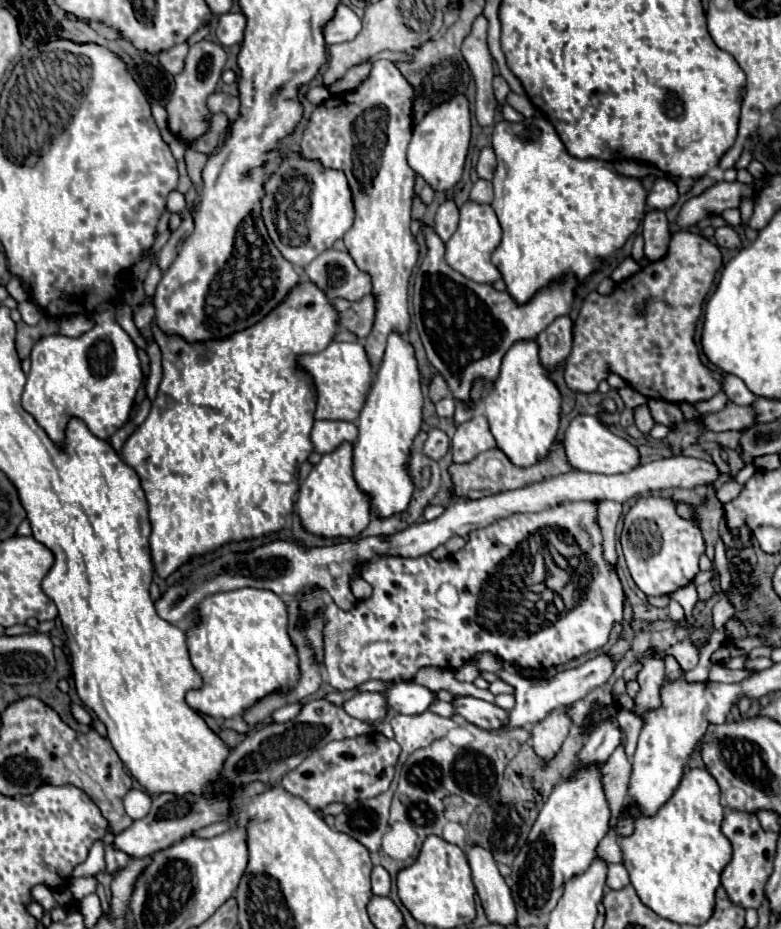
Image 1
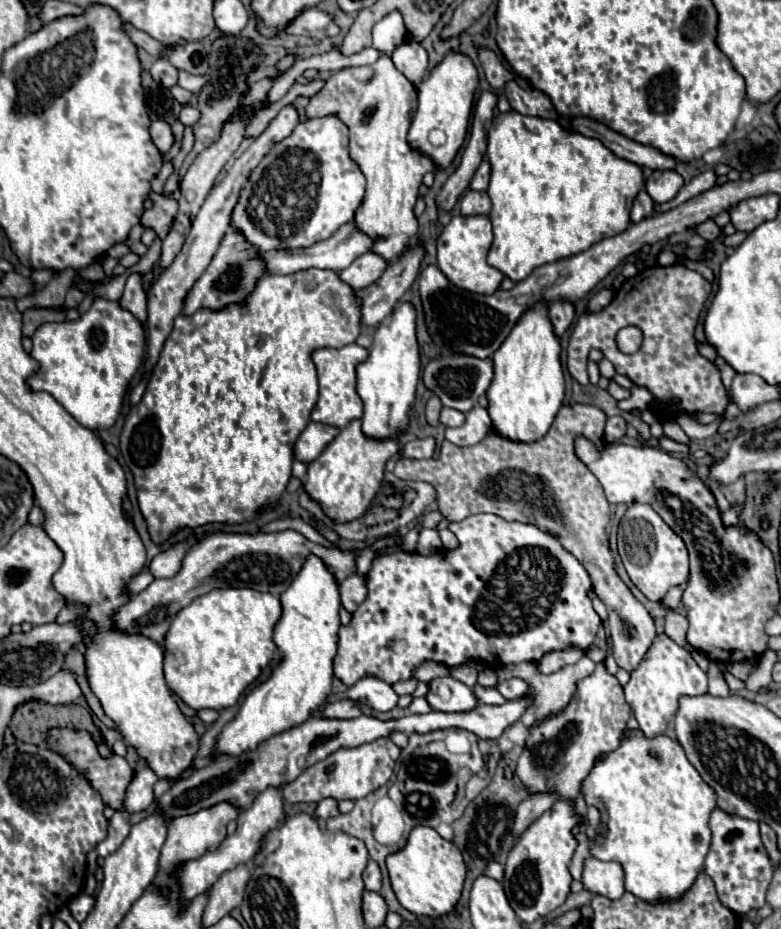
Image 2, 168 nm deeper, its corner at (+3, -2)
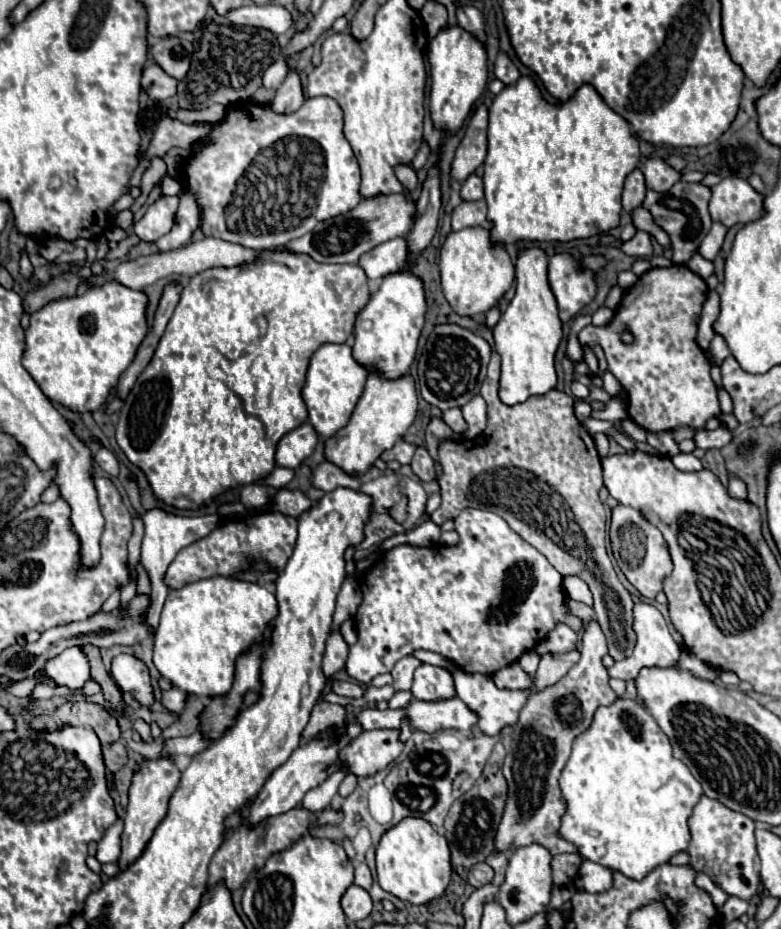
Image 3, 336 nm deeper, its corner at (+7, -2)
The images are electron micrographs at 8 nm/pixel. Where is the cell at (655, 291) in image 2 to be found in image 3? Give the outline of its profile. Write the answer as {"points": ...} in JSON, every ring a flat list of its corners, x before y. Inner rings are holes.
{"points":[[675,264,669,268,651,268,641,280,637,280,631,288,625,290,621,304,617,306,613,318,605,326,585,326,577,338,585,346,599,344,605,350,609,372,623,384,629,396,629,416,647,432,673,430,677,426,693,426,701,430,709,418,721,414,717,388,711,380,711,362,705,352,695,344,697,322,701,314,701,306,707,298,707,284,701,276,693,274,687,266],[629,330,635,336,633,344,621,342,621,332]]}

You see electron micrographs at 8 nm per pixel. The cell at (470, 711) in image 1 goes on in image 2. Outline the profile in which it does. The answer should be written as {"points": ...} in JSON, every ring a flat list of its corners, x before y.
{"points":[[451,676,433,678,425,698,433,710,441,712,467,712,477,706,473,690]]}

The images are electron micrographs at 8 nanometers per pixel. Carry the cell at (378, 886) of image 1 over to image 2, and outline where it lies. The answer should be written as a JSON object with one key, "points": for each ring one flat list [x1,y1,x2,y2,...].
{"points":[[369,860,367,868,363,872,363,882,365,882,367,890,379,892,379,888,381,888,381,872,379,872,379,866,373,860]]}

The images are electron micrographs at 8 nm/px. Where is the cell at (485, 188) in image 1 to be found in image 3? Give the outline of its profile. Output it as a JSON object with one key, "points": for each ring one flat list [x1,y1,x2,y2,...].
{"points":[[485,200,461,202,453,210,451,226,453,226,453,230,461,230,461,228,469,228,469,226,491,228,491,224,487,222,487,204,485,204]]}

